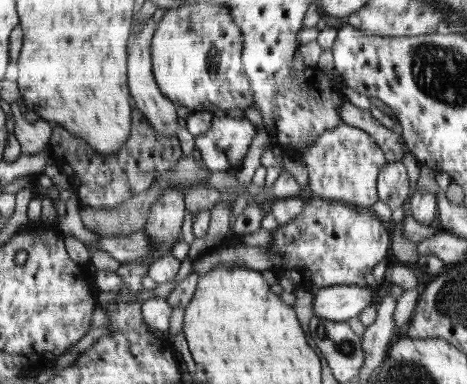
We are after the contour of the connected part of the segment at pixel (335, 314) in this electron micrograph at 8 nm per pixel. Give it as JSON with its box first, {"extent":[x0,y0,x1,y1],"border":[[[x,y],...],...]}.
{"extent":[313,285,377,322],"border":[[[365,285],[321,287],[313,299],[314,317],[336,322],[349,322],[366,306],[377,301],[377,291]]]}

